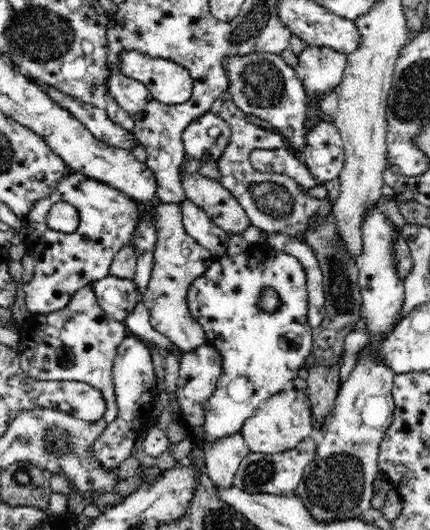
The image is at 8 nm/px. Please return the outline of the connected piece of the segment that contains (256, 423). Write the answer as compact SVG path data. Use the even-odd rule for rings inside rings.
M289 386L260 405L255 416L245 420L239 433L251 453L262 453L266 456L295 447L299 441L309 437L312 430L311 405L307 393Z

